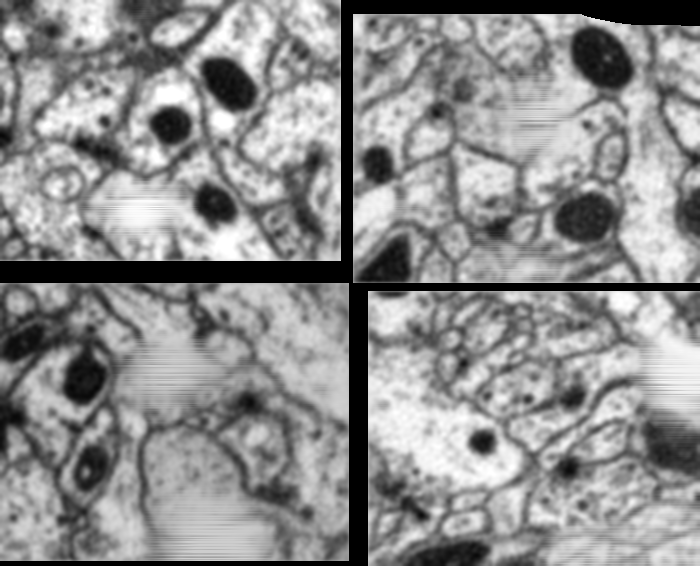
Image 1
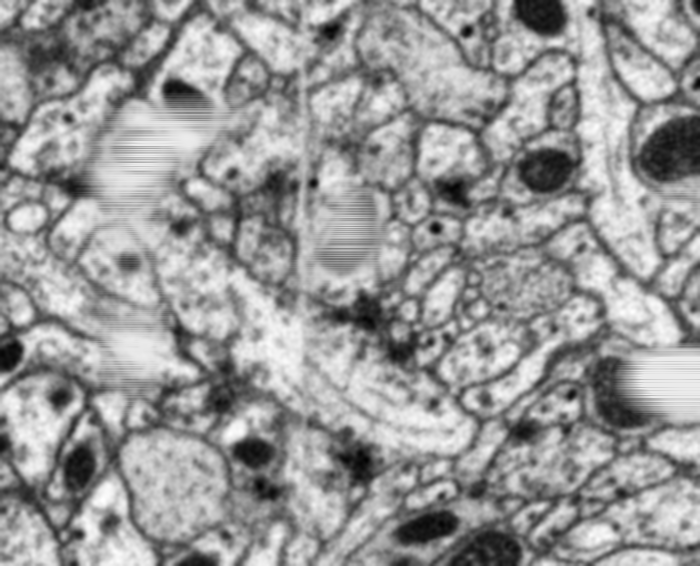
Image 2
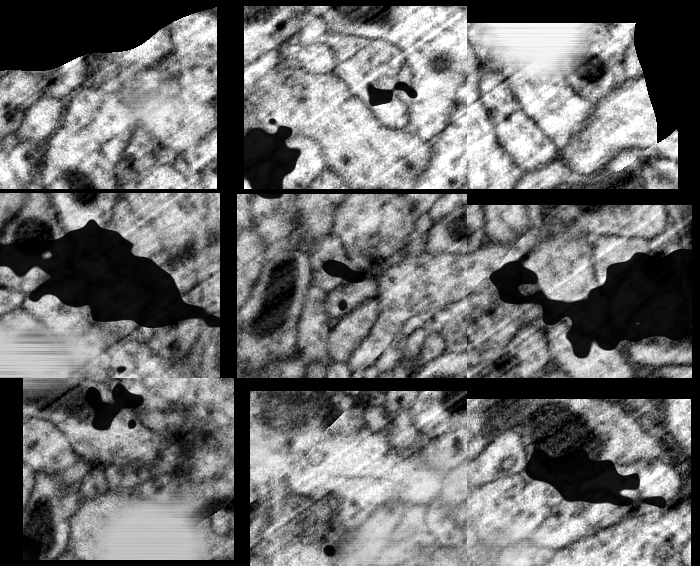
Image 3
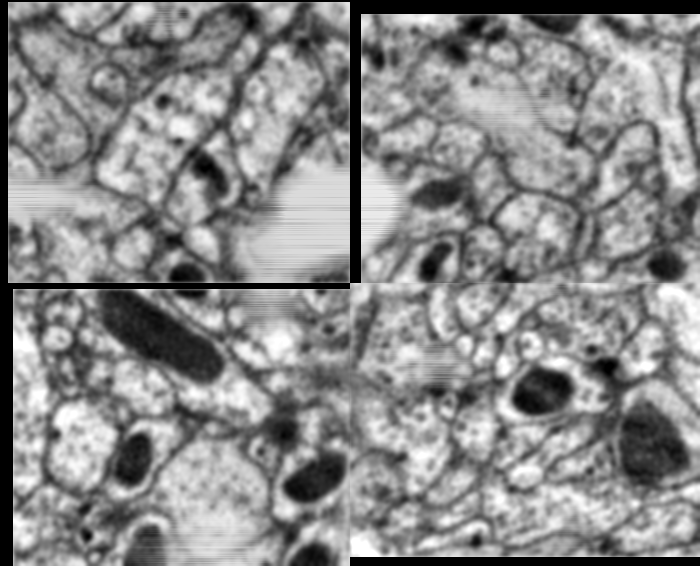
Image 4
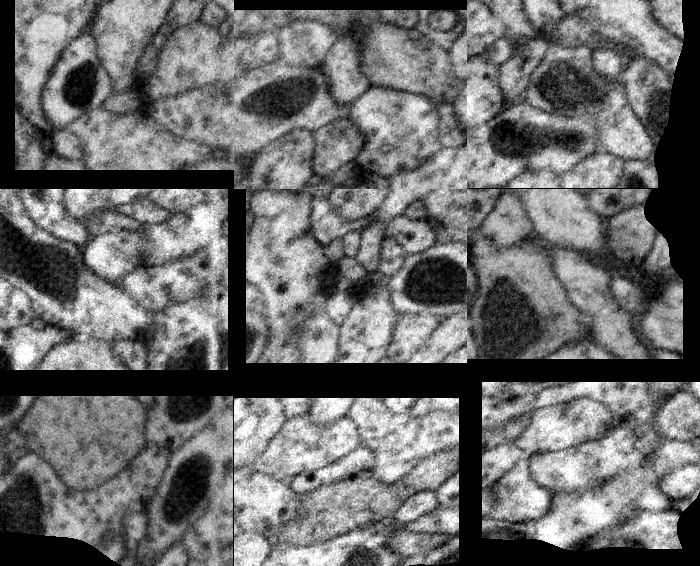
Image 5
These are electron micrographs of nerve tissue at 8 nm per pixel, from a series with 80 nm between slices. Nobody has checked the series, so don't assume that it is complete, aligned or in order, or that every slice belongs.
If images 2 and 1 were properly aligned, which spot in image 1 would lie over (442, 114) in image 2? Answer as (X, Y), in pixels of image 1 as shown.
(492, 151)

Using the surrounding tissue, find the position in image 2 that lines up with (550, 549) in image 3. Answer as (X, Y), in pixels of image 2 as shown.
(598, 503)

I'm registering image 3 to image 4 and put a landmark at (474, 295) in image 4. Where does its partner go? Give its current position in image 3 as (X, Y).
(345, 324)

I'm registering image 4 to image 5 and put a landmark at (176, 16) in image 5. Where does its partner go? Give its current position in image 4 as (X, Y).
(315, 122)

